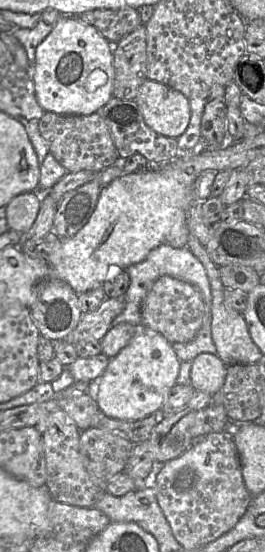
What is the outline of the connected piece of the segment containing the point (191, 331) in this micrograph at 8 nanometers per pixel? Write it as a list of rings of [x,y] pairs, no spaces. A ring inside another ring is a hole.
[[[164,275],[158,278],[147,293],[141,307],[142,325],[160,333],[170,343],[185,343],[199,333],[204,318],[204,301],[192,284]]]

